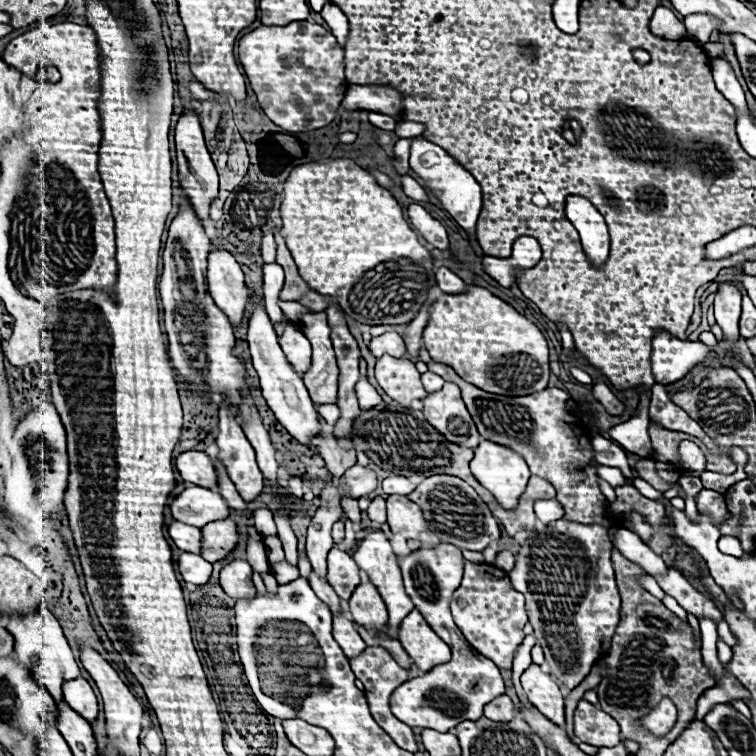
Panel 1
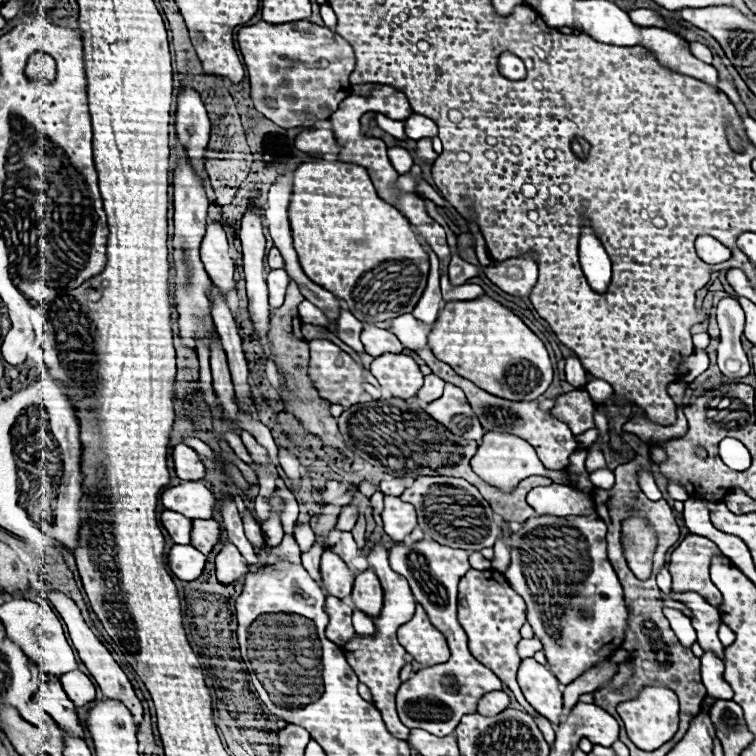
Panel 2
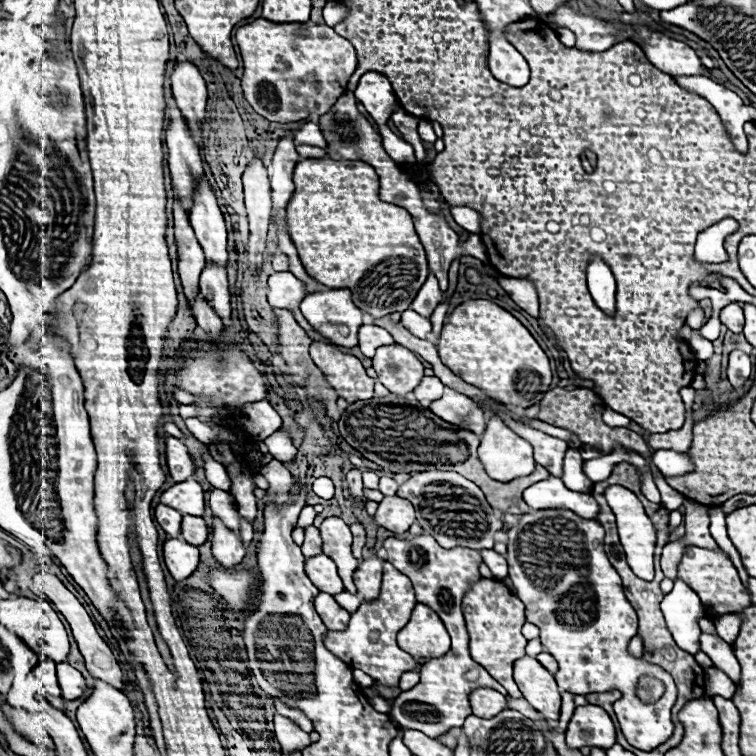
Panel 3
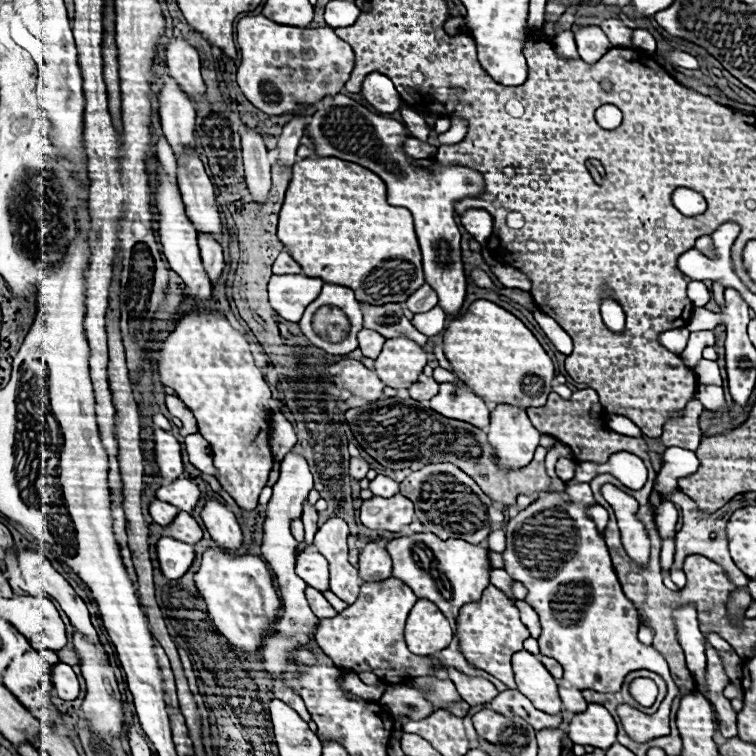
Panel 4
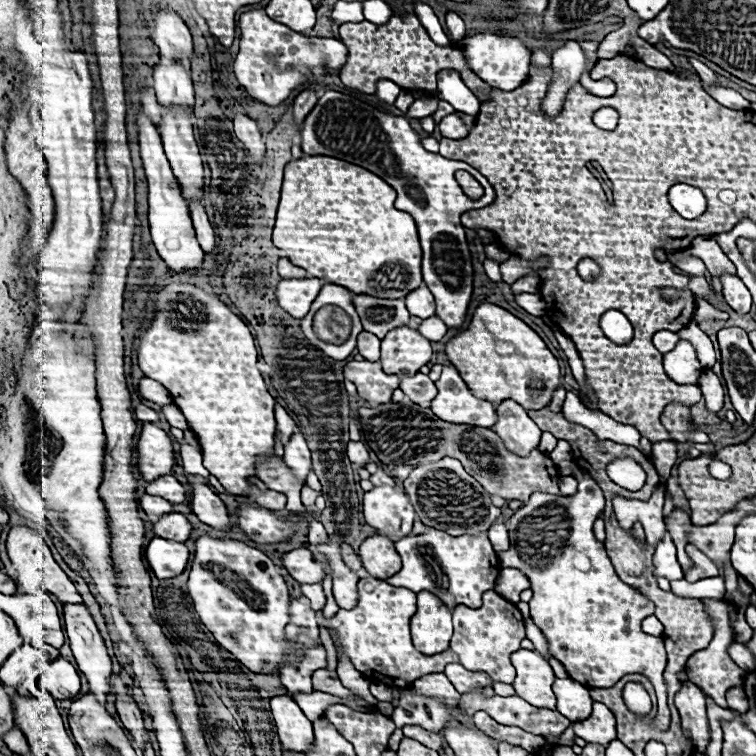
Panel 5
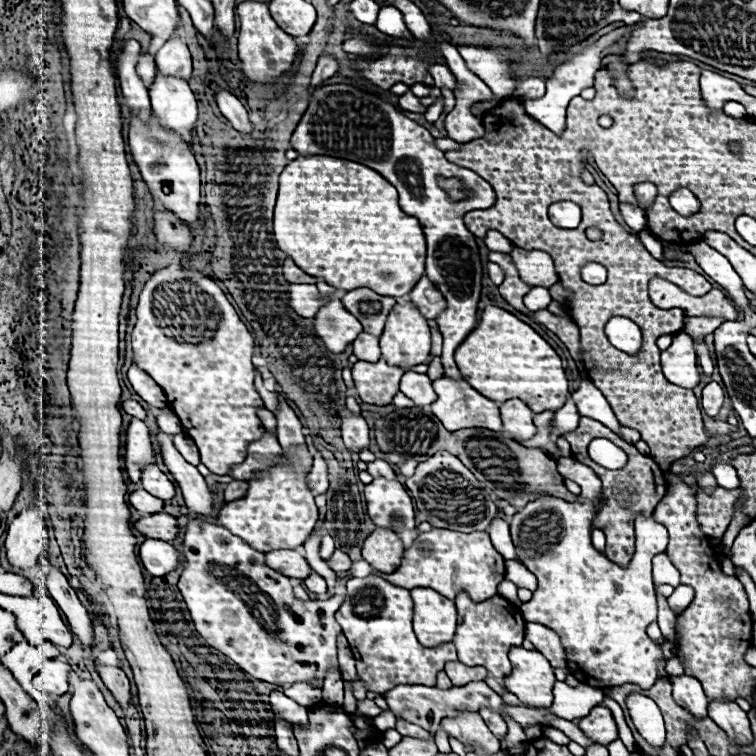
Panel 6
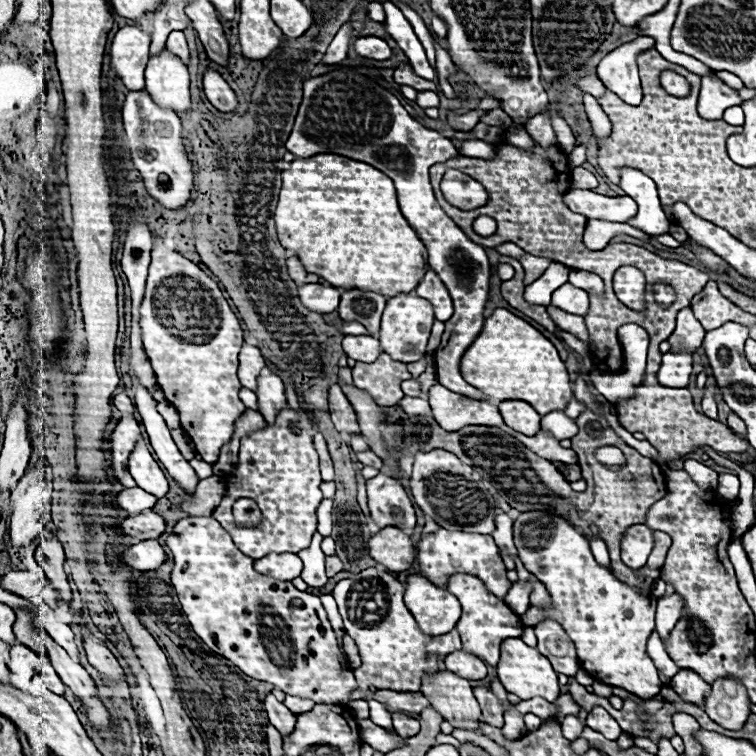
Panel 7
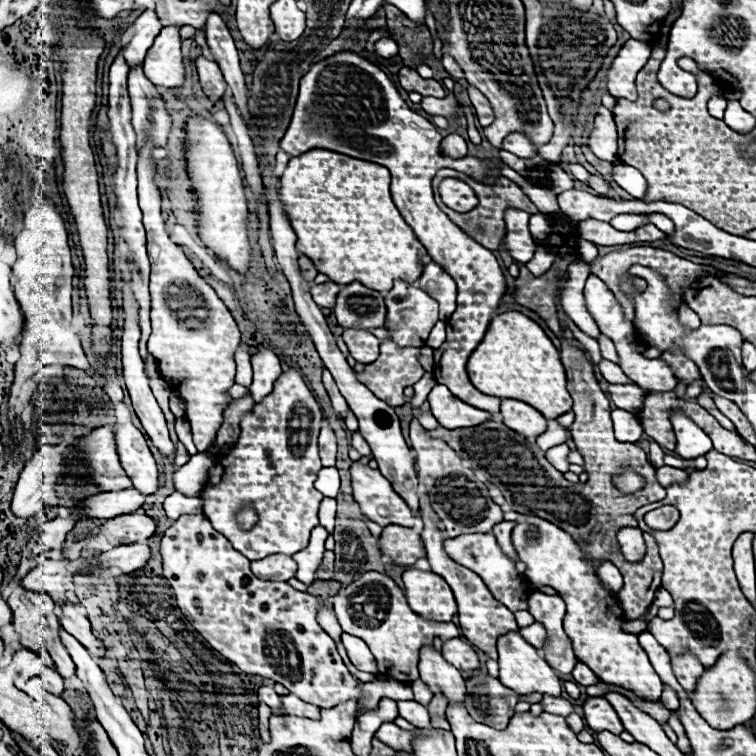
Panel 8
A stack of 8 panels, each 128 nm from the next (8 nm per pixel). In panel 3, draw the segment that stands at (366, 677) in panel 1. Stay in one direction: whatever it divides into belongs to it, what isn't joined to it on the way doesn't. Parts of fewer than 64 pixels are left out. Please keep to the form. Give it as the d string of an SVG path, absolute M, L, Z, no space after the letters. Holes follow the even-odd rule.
M384 564L384 580L382 590L376 600L366 602L359 593L361 604L356 612L350 614L350 620L344 630L328 630L324 636L326 648L346 662L352 668L360 668L368 676L374 678L376 684L384 686L398 686L398 680L404 672L412 672L416 668L416 660L406 654L396 644L396 634L410 618L410 608L414 608L414 590L406 576L402 576L392 564Z

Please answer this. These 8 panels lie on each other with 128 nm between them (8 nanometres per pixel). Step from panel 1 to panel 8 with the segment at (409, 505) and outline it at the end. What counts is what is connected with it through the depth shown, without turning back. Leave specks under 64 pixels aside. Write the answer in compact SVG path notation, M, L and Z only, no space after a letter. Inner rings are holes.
M352 462L350 482L352 496L368 520L380 526L398 524L414 527L416 518L412 516L408 504L392 490L392 484L380 474L380 470Z

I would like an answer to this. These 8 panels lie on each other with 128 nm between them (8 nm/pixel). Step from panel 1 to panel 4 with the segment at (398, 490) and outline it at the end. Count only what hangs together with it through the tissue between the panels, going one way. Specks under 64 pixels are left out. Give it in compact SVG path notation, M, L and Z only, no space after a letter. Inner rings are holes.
M378 474L378 476L370 482L370 490L372 490L374 494L378 494L378 496L394 496L394 494L398 492L398 484L396 484L392 478Z

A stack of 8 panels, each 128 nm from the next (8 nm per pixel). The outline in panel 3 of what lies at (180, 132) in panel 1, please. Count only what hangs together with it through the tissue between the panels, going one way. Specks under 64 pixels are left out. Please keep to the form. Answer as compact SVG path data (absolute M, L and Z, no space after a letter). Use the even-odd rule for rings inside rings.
M176 62L170 80L172 80L172 92L178 102L178 108L186 116L186 122L190 124L190 132L198 134L200 124L204 120L204 106L206 106L204 78L200 76L194 64Z

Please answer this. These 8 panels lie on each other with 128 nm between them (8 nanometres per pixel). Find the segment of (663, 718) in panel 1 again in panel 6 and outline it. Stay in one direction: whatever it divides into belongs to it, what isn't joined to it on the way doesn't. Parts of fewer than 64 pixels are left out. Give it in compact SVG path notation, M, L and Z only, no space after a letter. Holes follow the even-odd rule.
M572 457L559 458L557 470L563 478L576 482L582 488L578 502L563 502L562 499L542 495L514 514L510 528L506 520L496 518L488 528L492 544L506 560L516 560L518 552L518 560L536 574L538 590L530 602L522 604L522 616L526 622L546 624L562 636L570 672L578 674L576 678L580 682L598 688L636 684L648 690L658 680L660 658L660 644L652 642L646 634L648 624L658 618L652 584L652 558L666 550L668 532L656 520L636 516L635 552L630 564L626 568L610 564L590 542L594 496L602 496L600 480L590 468Z

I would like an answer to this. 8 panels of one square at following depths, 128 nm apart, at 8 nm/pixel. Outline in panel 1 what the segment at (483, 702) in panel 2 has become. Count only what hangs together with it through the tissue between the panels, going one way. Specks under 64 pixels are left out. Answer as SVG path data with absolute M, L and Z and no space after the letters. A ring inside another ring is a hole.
M506 694L494 698L490 704L484 706L484 716L490 718L490 720L494 720L494 722L506 722L506 720L512 720L514 712L516 712L516 708L514 708L510 696L506 696Z

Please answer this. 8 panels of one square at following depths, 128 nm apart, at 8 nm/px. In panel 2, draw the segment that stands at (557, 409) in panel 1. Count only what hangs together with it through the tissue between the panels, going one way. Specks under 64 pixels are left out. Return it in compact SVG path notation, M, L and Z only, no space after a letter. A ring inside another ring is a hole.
M420 348L416 350L416 354L432 368L432 372L436 376L440 376L444 382L450 382L458 388L464 390L466 398L470 400L470 406L474 408L480 424L484 426L484 430L494 430L494 432L510 432L514 436L522 436L522 440L526 440L528 444L532 444L536 448L536 454L538 458L542 460L542 464L548 468L548 470L566 470L566 464L570 454L578 450L578 442L574 440L574 434L570 432L570 428L566 428L566 424L562 424L560 420L554 420L548 410L540 410L538 408L538 400L532 400L530 404L518 404L518 402L510 402L510 400L502 400L498 396L492 396L488 394L486 390L478 388L476 384L472 384L470 380L464 380L462 376L458 376L448 364L440 362L430 348Z

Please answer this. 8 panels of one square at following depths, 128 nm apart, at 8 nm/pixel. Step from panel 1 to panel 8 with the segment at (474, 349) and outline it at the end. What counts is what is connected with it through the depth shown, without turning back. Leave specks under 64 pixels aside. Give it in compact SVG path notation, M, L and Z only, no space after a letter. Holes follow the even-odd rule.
M504 312L490 322L486 336L468 360L468 376L480 392L522 400L538 408L548 420L572 410L572 398L566 390L566 374L556 346L540 324L522 312Z

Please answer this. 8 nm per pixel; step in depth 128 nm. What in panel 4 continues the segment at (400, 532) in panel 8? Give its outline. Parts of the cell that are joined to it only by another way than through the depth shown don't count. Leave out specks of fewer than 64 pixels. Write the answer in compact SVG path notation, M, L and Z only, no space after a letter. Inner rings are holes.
M368 542L360 550L360 578L386 580L392 576L392 558L380 542Z

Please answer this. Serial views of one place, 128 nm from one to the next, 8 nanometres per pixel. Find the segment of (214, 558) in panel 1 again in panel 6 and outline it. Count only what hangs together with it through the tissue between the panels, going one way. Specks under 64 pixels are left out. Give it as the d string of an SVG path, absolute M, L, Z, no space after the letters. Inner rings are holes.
M164 512L144 516L134 522L134 530L138 530L144 536L158 536L158 540L174 540L178 534L176 518Z

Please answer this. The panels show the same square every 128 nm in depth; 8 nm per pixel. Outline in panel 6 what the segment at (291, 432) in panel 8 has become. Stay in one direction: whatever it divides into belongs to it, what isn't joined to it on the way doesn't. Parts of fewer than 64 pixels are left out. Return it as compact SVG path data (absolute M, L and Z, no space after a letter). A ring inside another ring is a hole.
M306 444L296 446L292 452L282 452L282 456L288 460L288 466L276 464L272 468L256 472L252 480L248 480L248 494L240 500L226 502L218 510L218 524L228 528L234 536L242 538L248 546L252 546L258 552L272 552L272 550L294 550L306 542L310 532L314 530L314 524L318 520L318 508L314 504L314 494L308 486L308 474L312 472L312 454L306 448Z

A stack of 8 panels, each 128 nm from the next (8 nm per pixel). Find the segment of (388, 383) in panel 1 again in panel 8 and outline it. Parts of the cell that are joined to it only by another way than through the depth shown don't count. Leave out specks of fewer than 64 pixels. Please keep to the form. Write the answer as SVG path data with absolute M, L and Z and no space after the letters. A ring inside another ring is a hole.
M394 280L394 286L392 290L386 294L386 308L388 308L388 314L386 314L386 328L390 330L392 338L396 344L414 344L414 346L424 346L432 326L438 322L438 302L428 294L424 292L418 284L410 284L410 282L404 282L404 280Z

